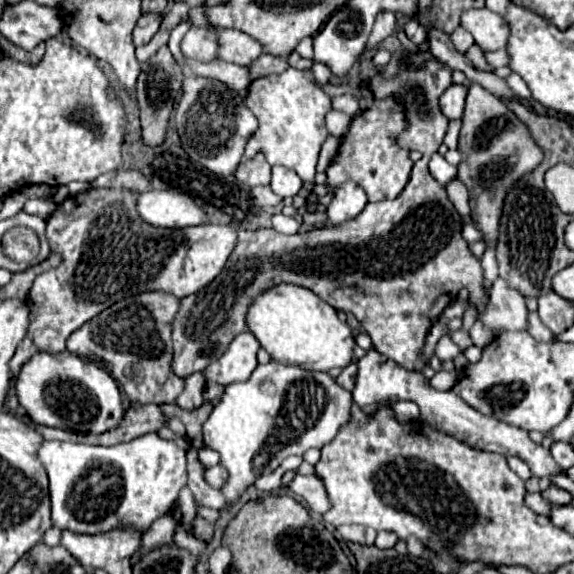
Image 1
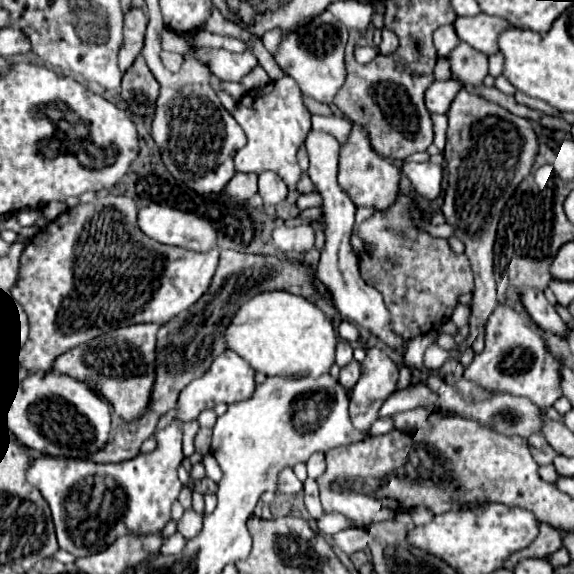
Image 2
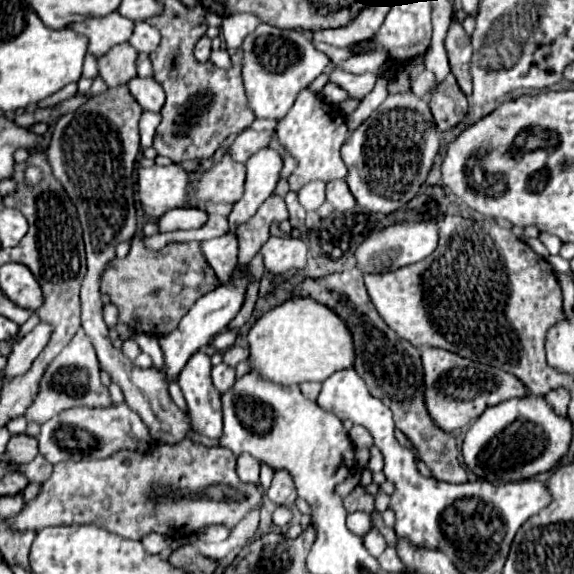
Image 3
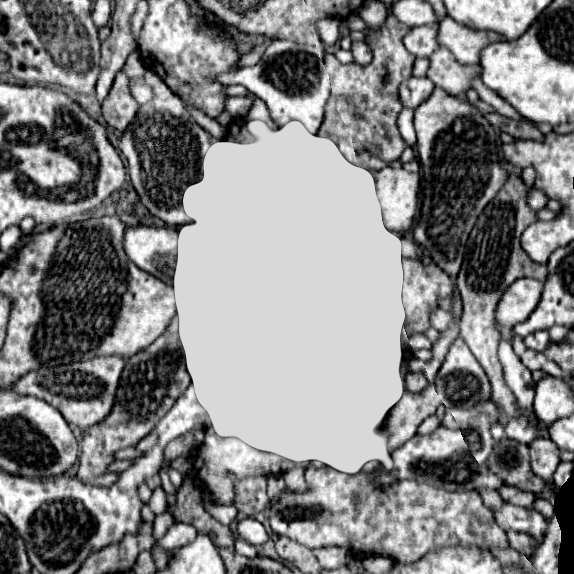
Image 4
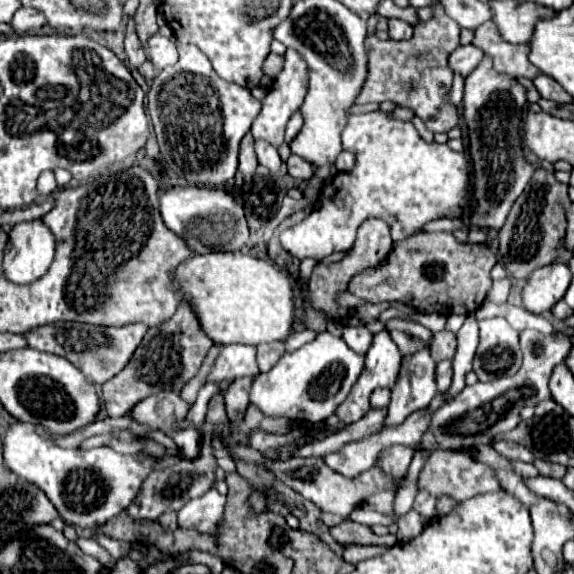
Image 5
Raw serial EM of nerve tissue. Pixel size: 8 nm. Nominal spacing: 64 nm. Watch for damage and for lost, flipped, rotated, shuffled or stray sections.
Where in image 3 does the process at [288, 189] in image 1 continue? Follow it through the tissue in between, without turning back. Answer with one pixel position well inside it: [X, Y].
[308, 198]

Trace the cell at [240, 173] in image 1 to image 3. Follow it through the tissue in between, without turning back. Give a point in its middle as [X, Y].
[337, 194]

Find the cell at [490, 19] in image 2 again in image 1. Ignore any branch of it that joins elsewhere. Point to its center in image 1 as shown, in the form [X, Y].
[491, 32]

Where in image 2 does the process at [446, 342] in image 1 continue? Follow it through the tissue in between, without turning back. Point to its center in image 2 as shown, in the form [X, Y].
[436, 358]

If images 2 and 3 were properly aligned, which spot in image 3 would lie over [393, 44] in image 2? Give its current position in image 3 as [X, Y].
[199, 50]

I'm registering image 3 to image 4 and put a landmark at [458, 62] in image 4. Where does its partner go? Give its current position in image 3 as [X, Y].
[102, 53]

